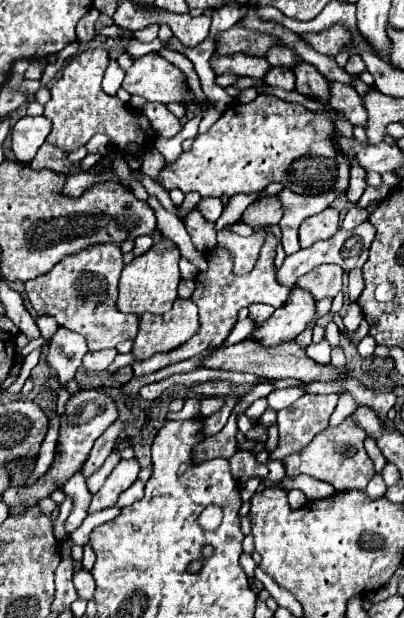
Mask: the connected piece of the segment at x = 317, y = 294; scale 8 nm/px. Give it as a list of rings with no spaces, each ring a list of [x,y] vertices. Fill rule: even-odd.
[[[322,264],[322,266],[310,270],[308,274],[304,274],[302,278],[298,278],[296,286],[308,290],[316,300],[322,300],[322,298],[326,298],[326,296],[334,298],[334,296],[342,290],[342,274],[344,274],[344,270],[342,270],[338,264]]]

